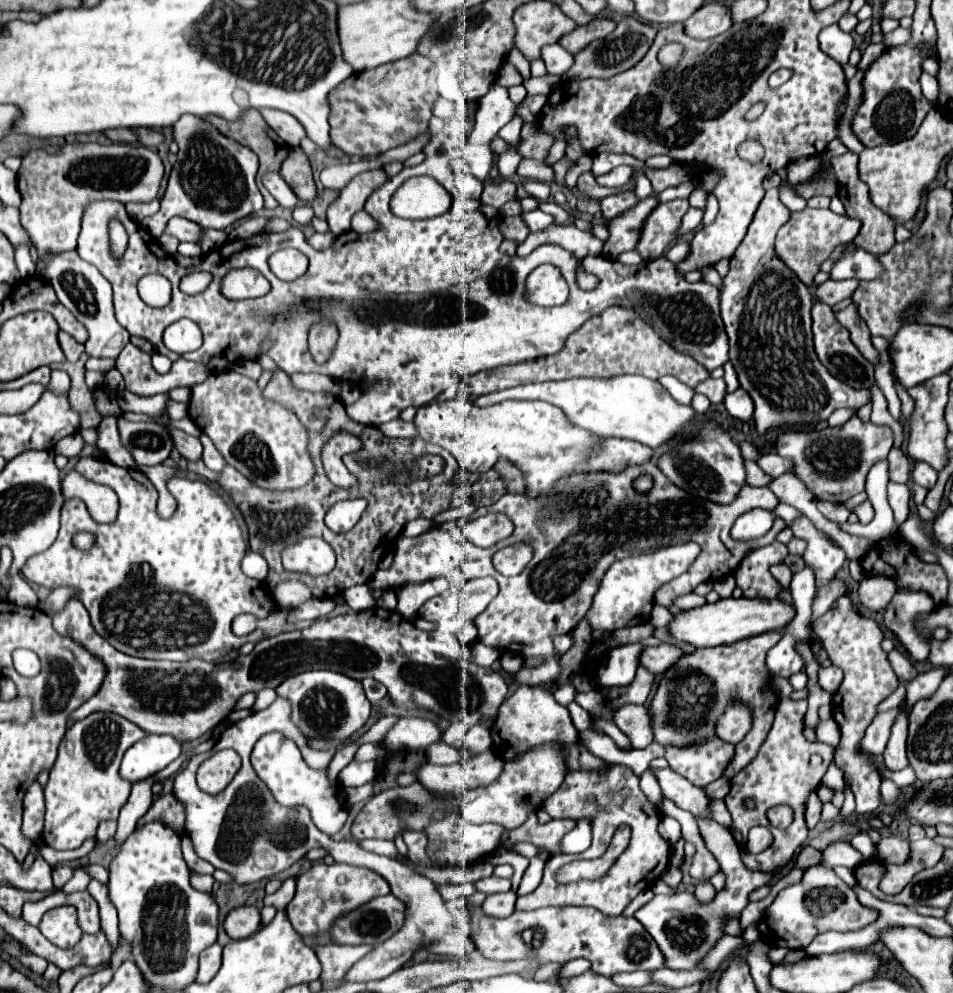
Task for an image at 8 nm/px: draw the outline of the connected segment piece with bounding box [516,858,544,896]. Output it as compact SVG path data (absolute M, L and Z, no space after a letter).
M530 858L530 866L524 872L524 878L522 878L520 888L516 890L516 894L524 896L524 894L534 892L538 888L540 880L542 880L542 870L544 870L544 862L540 858Z

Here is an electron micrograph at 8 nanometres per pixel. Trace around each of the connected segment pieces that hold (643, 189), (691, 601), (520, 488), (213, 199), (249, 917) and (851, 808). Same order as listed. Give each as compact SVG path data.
M634 170L634 178L636 178L636 196L642 200L642 198L650 198L652 196L652 186L650 186L650 182L646 180L646 176L640 172L640 170Z
M684 594L684 596L674 598L674 606L676 606L676 608L682 608L682 610L688 610L688 608L692 608L692 606L700 606L700 604L706 604L706 598L704 598L704 596Z
M504 458L498 460L496 466L494 466L494 470L498 470L498 472L504 474L506 482L508 482L508 492L524 492L526 490L524 472L516 464L512 464L510 460L504 460Z
M184 114L178 118L172 126L172 138L178 144L178 160L172 166L166 192L160 200L160 210L142 220L144 230L154 238L164 234L168 220L174 216L184 216L204 228L224 230L236 220L252 216L264 208L262 194L254 180L258 158L250 148L224 136L218 128L206 122L204 116L196 114Z
M236 906L224 918L224 930L232 940L252 936L260 926L260 910L256 906Z
M846 782L844 787L844 796L845 796L845 799L841 809L841 817L842 819L849 819L855 811L856 804L855 804L854 795L850 789L850 786Z

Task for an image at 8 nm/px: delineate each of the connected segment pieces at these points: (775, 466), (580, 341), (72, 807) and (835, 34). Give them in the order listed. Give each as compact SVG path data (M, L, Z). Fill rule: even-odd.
M770 454L770 456L762 456L758 460L758 466L768 474L768 476L780 476L784 474L788 468L792 468L792 462L788 462L786 458L780 458L778 454Z
M610 306L602 314L592 316L580 330L566 338L566 344L560 352L552 356L542 356L528 362L518 362L510 366L498 366L484 370L480 374L464 376L460 380L460 394L478 398L496 390L544 382L544 380L564 380L564 378L582 378L582 376L612 376L612 374L640 374L646 378L660 378L666 374L676 376L680 382L694 388L698 382L708 378L708 370L700 366L694 358L676 352L666 340L662 340L652 326L634 310L622 306Z
M92 712L66 730L58 748L56 764L44 786L46 824L42 838L50 848L76 850L86 838L96 838L96 828L102 820L118 818L132 786L120 778L118 768L124 752L144 736L146 732L140 726L112 712Z
M832 24L820 32L818 42L820 42L820 50L824 54L828 54L830 58L834 58L836 62L842 64L846 80L849 82L856 73L856 67L848 66L848 56L850 56L850 50L854 48L852 36L848 32L842 32L838 28L838 24Z

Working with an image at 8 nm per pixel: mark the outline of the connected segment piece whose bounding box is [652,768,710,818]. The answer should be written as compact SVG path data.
M656 768L652 772L664 792L664 798L672 800L678 808L688 810L694 816L708 818L710 798L706 796L706 792L702 788L692 786L688 780L680 778L680 774L672 772L670 768Z

